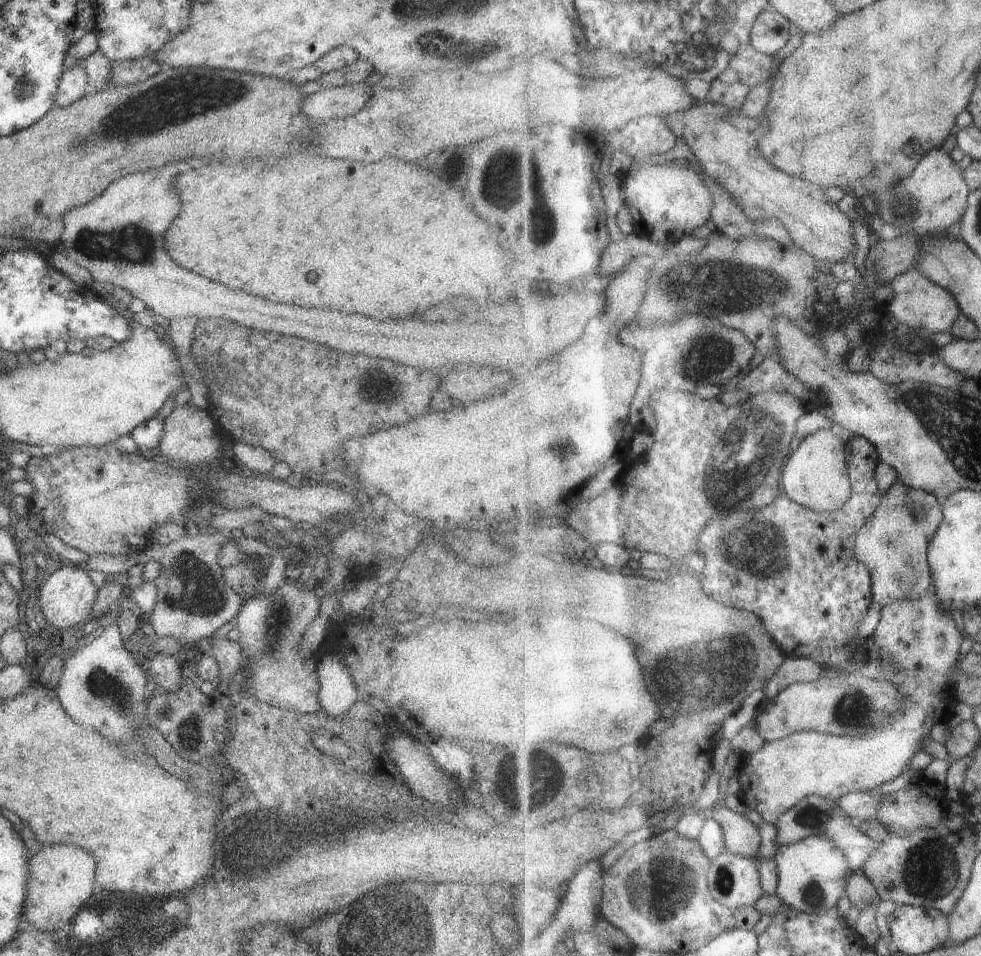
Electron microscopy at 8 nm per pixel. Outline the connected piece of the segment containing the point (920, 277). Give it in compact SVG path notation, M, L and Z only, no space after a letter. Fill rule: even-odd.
M912 269L898 275L894 280L895 301L890 305L890 314L895 315L899 321L917 331L947 332L953 328L954 323L961 316L963 310L955 294L946 287L934 282L922 273L922 270Z

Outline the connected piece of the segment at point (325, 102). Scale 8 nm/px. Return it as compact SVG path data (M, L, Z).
M366 81L355 85L325 87L319 92L306 95L304 98L304 114L312 118L312 122L344 118L356 114L370 100L370 86Z

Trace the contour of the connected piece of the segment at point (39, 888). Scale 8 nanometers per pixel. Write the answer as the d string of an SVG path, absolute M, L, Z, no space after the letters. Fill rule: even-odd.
M54 844L50 848L42 848L36 856L32 856L28 866L30 868L22 916L24 915L24 918L40 932L52 931L56 926L66 926L81 909L85 908L86 900L94 894L92 890L96 890L96 860L90 852L78 846Z

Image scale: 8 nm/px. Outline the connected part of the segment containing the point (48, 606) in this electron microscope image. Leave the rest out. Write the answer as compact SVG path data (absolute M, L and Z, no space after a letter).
M63 567L50 569L43 574L41 580L35 587L39 590L39 604L42 615L46 622L56 628L57 632L65 631L68 628L77 630L80 626L87 622L92 606L97 601L97 590L88 577L87 571L83 571L78 567Z

